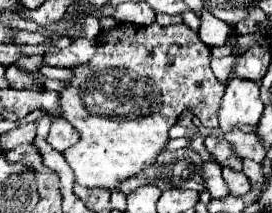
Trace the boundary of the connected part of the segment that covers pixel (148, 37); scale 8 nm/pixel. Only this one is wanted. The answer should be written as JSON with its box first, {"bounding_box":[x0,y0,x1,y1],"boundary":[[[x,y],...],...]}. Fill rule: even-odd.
{"bounding_box":[59,24,225,190],"boundary":[[[117,24],[109,32],[103,32],[97,40],[101,42],[101,50],[97,50],[93,62],[75,66],[75,78],[67,84],[67,90],[59,94],[63,118],[67,118],[81,134],[81,140],[65,150],[63,156],[75,172],[77,184],[113,190],[127,178],[139,176],[143,170],[153,166],[157,156],[167,148],[169,130],[183,110],[190,109],[204,127],[218,128],[218,110],[225,86],[215,78],[209,66],[211,50],[187,24],[165,28],[159,24]]]}

